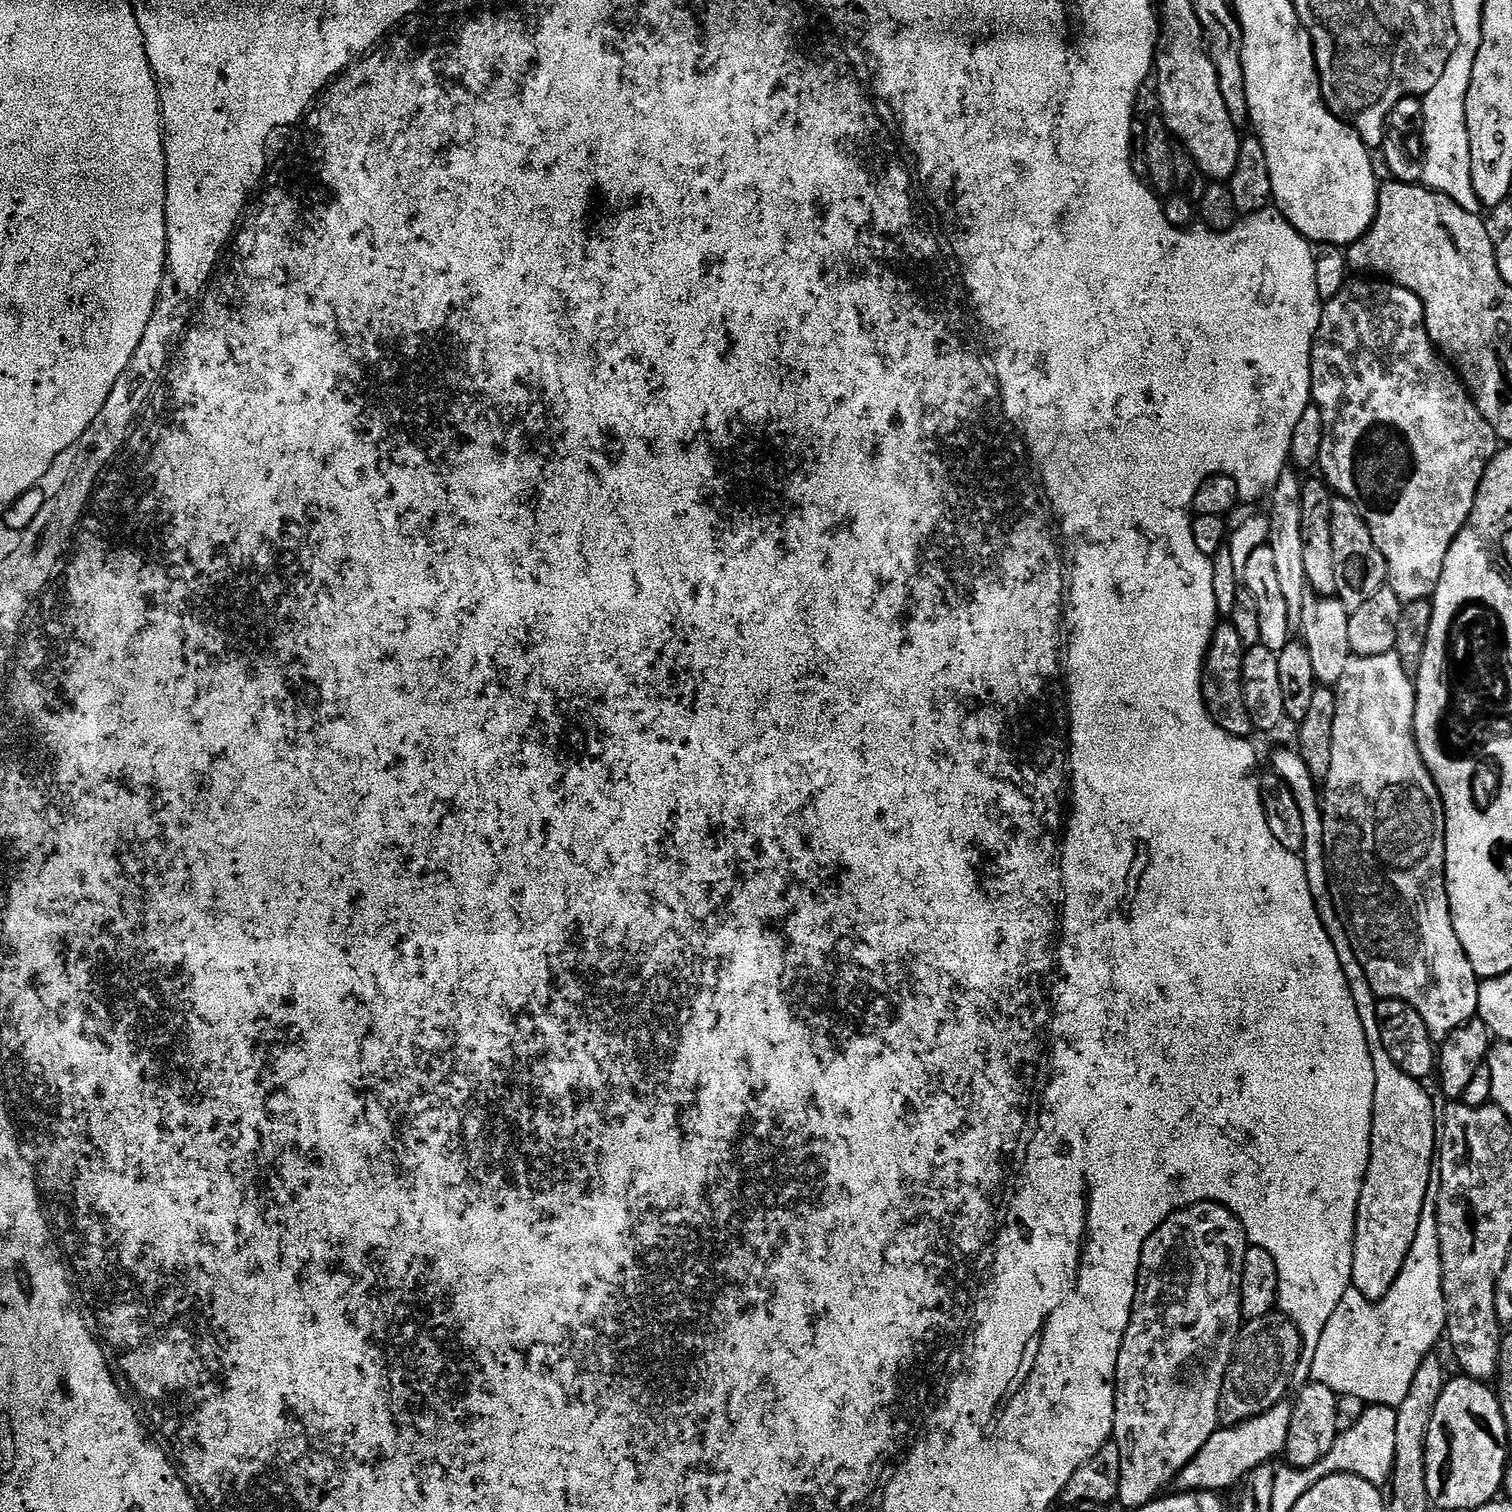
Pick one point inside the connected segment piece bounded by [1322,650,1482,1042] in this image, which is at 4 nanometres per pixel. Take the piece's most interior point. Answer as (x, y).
(1384, 831)

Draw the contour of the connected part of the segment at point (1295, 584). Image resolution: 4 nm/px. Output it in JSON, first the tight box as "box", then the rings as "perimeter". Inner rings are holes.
{"box":[1266,466,1308,629],"perimeter":[[[1289,466],[1278,478],[1270,493],[1272,505],[1266,509],[1270,534],[1267,548],[1274,550],[1274,566],[1278,573],[1280,589],[1286,598],[1286,614],[1290,616],[1290,626],[1302,629],[1302,606],[1306,599],[1308,579],[1302,555],[1302,476],[1297,469]]]}

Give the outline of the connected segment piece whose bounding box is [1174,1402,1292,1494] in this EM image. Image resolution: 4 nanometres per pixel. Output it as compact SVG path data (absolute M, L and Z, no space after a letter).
M1281 1402L1263 1412L1261 1416L1243 1420L1241 1424L1217 1428L1215 1434L1206 1442L1206 1446L1202 1446L1196 1457L1180 1471L1180 1475L1174 1481L1175 1487L1180 1487L1177 1489L1181 1493L1220 1494L1223 1493L1223 1488L1235 1489L1249 1472L1263 1464L1272 1464L1275 1456L1279 1457L1283 1453L1286 1438L1290 1434L1291 1417L1292 1404Z

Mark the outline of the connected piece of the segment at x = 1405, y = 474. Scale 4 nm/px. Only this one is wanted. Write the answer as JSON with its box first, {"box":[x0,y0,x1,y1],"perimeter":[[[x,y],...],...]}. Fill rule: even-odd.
{"box":[1312,278,1498,605],"perimeter":[[[1368,278],[1349,279],[1348,283],[1342,286],[1340,293],[1323,305],[1320,325],[1312,343],[1312,404],[1319,408],[1324,423],[1318,472],[1324,483],[1339,499],[1350,501],[1358,510],[1358,514],[1362,514],[1370,530],[1370,538],[1374,538],[1374,546],[1378,546],[1378,550],[1382,550],[1386,558],[1388,567],[1386,587],[1394,590],[1400,603],[1405,605],[1427,600],[1436,593],[1438,578],[1442,578],[1442,566],[1446,562],[1446,554],[1454,538],[1470,518],[1484,472],[1489,462],[1496,457],[1498,437],[1490,422],[1486,422],[1486,418],[1482,418],[1482,414],[1476,409],[1476,401],[1468,395],[1468,389],[1464,387],[1464,381],[1460,379],[1456,369],[1432,345],[1432,339],[1428,337],[1424,325],[1424,303],[1402,286],[1385,282],[1380,278],[1364,279]]]}

